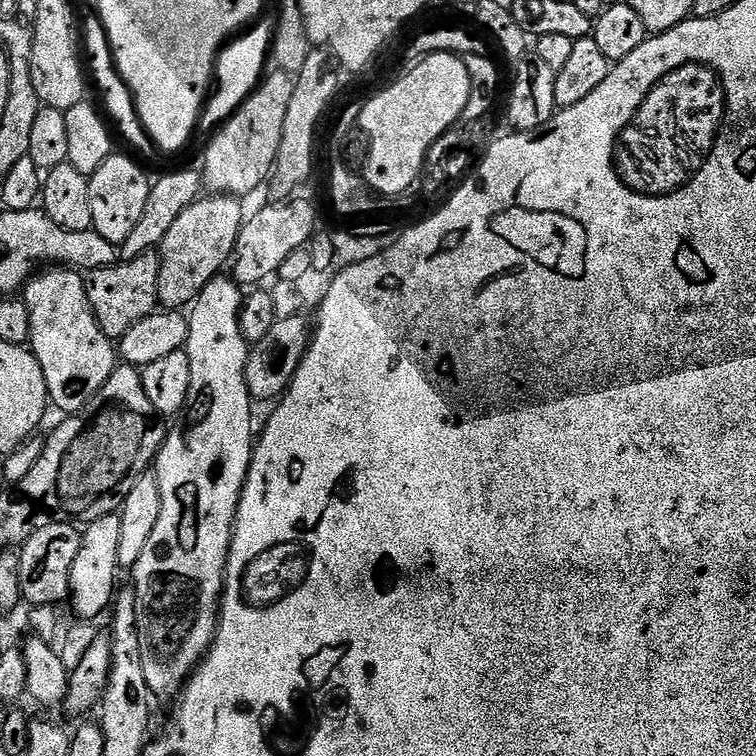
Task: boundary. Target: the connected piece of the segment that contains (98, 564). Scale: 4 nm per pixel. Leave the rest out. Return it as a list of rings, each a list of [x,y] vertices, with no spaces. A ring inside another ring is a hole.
[[[113,514],[98,518],[87,525],[82,532],[82,546],[71,567],[71,582],[69,584],[70,605],[82,620],[96,620],[103,611],[111,607],[118,586],[116,572],[120,567],[118,558],[118,541],[122,539],[122,522],[119,515]]]

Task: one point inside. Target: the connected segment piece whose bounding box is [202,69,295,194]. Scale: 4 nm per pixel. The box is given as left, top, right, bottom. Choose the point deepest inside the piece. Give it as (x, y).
(242, 156)

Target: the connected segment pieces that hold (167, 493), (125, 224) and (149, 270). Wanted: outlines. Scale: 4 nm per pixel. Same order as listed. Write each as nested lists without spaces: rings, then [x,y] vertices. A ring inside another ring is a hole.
[[[218,274],[190,305],[186,345],[190,358],[188,407],[176,422],[180,424],[167,429],[164,444],[154,461],[158,488],[162,490],[162,515],[154,525],[154,530],[150,530],[150,539],[142,549],[142,558],[138,558],[130,570],[130,576],[133,576],[131,583],[136,590],[142,670],[146,674],[146,686],[150,686],[156,698],[175,697],[183,689],[188,677],[195,672],[196,665],[212,649],[212,643],[216,640],[216,626],[220,622],[220,598],[224,594],[228,551],[232,545],[240,495],[252,465],[254,447],[254,401],[248,392],[244,373],[250,345],[240,329],[240,307],[244,305],[244,298],[241,285],[227,275]]]
[[[119,154],[110,155],[106,158],[106,162],[102,162],[102,166],[98,166],[98,170],[94,170],[94,174],[88,177],[90,210],[94,213],[92,231],[97,232],[102,238],[106,238],[106,242],[111,244],[124,244],[126,238],[130,238],[130,234],[134,234],[134,226],[138,226],[138,222],[142,222],[142,210],[146,210],[146,202],[150,198],[152,180],[144,173],[143,166],[139,164],[141,161],[136,160],[131,160],[128,156],[119,156]]]
[[[153,250],[133,260],[125,260],[109,268],[95,269],[87,277],[88,297],[96,315],[109,338],[119,338],[142,318],[158,308],[158,276],[160,274],[160,254]]]

